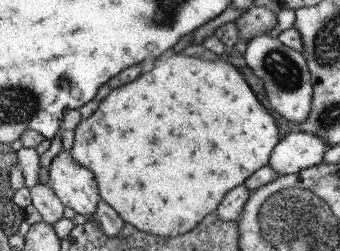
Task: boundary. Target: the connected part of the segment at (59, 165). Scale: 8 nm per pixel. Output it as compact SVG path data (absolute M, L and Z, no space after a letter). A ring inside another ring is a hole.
M61 149L53 158L49 173L59 200L79 214L95 214L100 200L93 171L76 161L70 150Z

